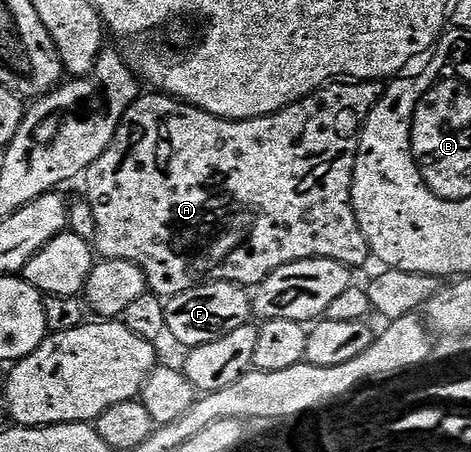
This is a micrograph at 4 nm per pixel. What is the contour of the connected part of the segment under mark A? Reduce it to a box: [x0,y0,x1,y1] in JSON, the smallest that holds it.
[82,82,385,298]

